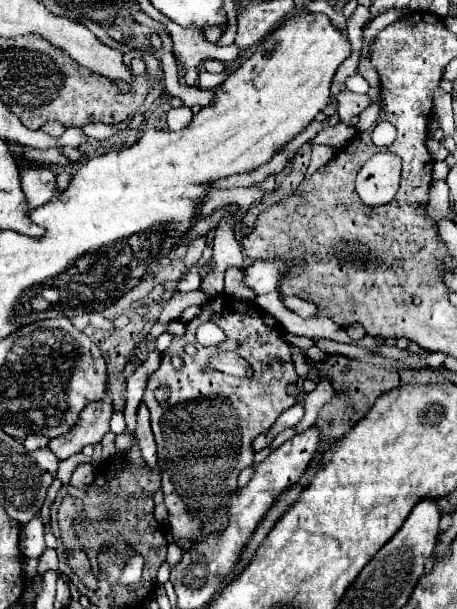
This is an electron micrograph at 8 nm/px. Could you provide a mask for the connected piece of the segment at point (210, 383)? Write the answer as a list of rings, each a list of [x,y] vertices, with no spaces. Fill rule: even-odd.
[[[218,298],[210,300],[210,304],[204,306],[204,312],[186,324],[186,334],[174,338],[172,346],[162,354],[160,368],[150,376],[144,394],[144,404],[152,414],[170,528],[176,544],[184,550],[198,538],[224,530],[224,524],[228,522],[226,508],[230,492],[238,486],[238,474],[254,462],[252,440],[266,432],[282,412],[296,404],[296,398],[288,394],[288,386],[296,384],[298,376],[290,360],[288,344],[282,340],[278,320],[260,308],[218,308],[216,302]],[[208,320],[218,324],[226,338],[218,346],[204,348],[196,340],[196,330]],[[238,338],[242,338],[242,346],[246,346],[244,358],[252,362],[252,376],[236,378],[222,372],[202,372],[216,350],[240,352]],[[186,342],[196,346],[196,356],[184,352]],[[174,354],[184,360],[180,370],[170,362]],[[276,356],[282,356],[286,364],[278,364]],[[158,386],[170,388],[170,398],[164,404],[154,400],[154,390]]]

